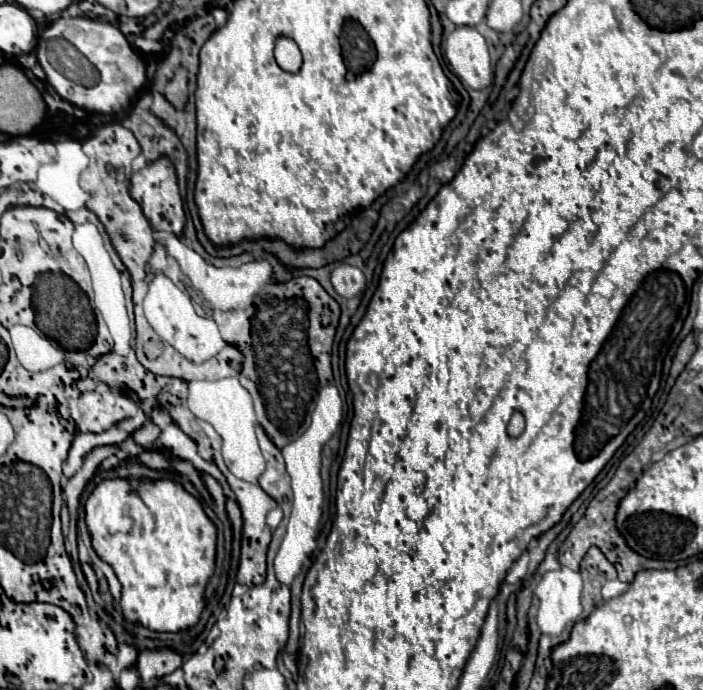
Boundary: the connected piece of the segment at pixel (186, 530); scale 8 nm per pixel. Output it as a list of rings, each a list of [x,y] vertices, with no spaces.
[[[104,479],[102,483],[96,485],[96,489],[90,493],[86,505],[86,523],[88,523],[88,531],[92,535],[92,545],[98,553],[98,557],[102,561],[106,561],[108,565],[112,565],[114,573],[118,575],[120,583],[122,583],[122,599],[120,599],[120,609],[124,613],[124,617],[128,621],[138,621],[142,623],[144,627],[152,629],[152,631],[180,631],[180,629],[186,629],[186,627],[192,627],[198,623],[200,619],[200,613],[204,609],[204,587],[210,579],[210,575],[214,573],[212,567],[214,567],[214,557],[216,557],[216,527],[214,523],[206,517],[202,505],[198,503],[196,497],[192,497],[180,483],[172,481],[172,479],[160,479],[160,481],[154,481],[152,483],[138,483],[136,487],[132,483],[128,483],[128,479]]]

